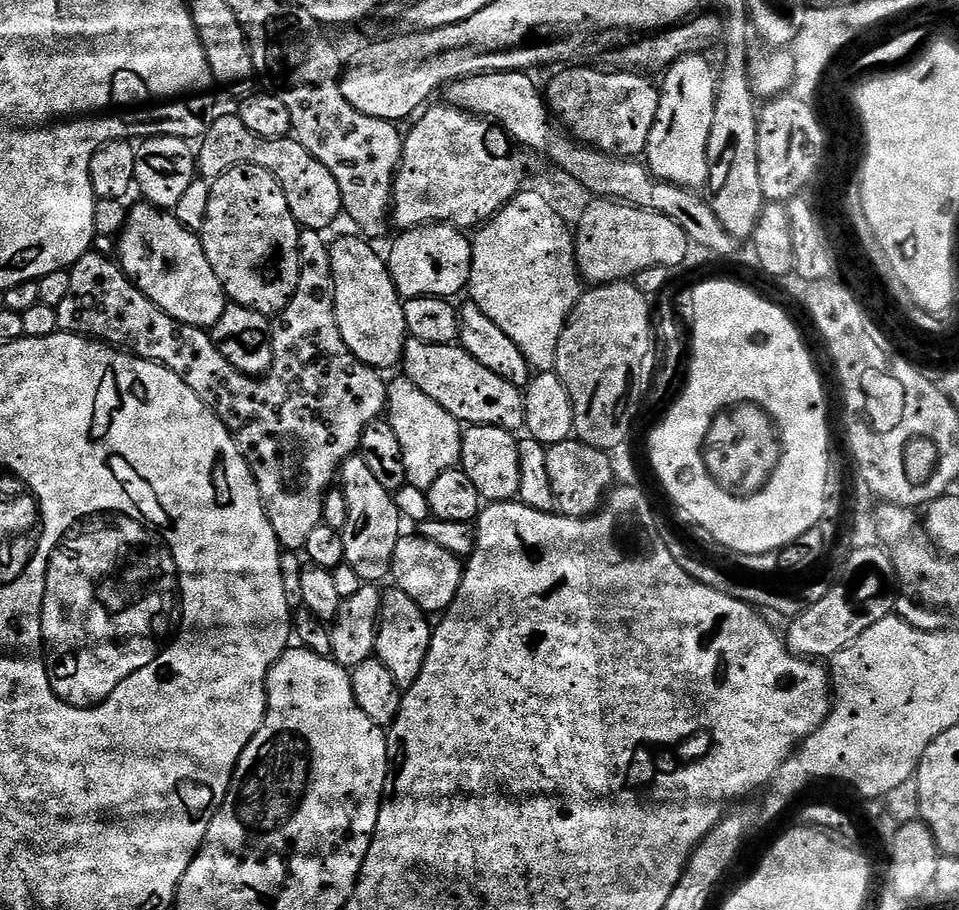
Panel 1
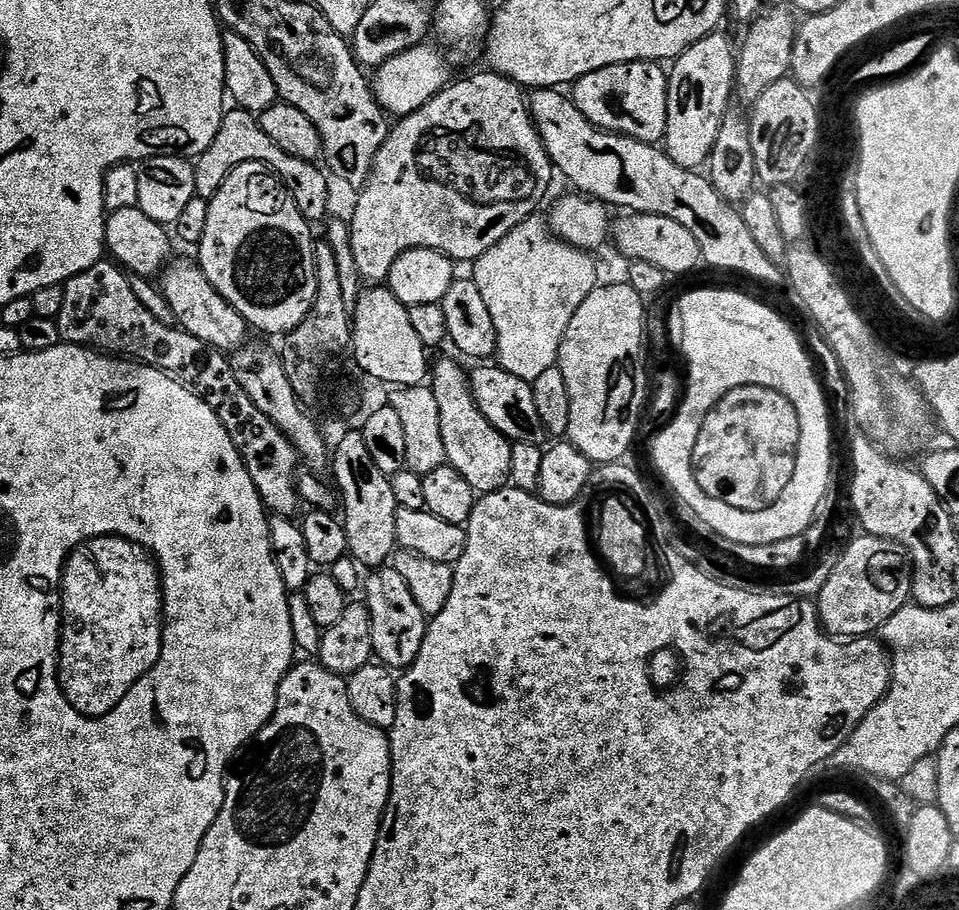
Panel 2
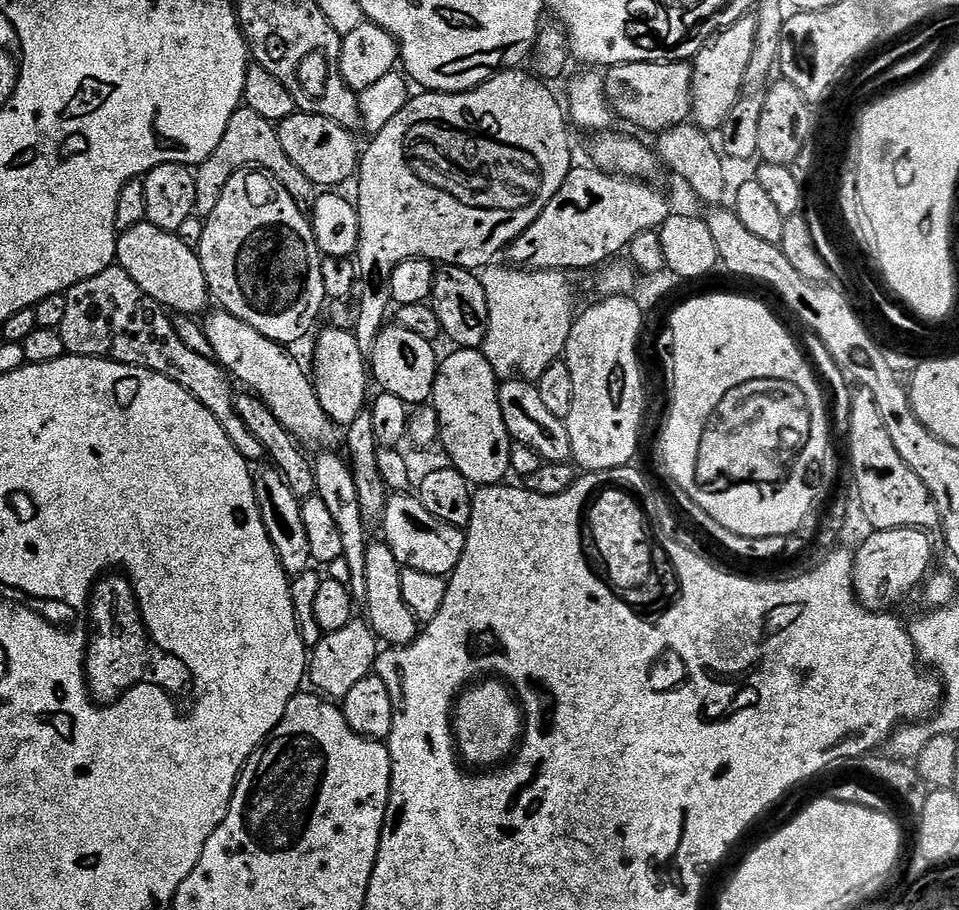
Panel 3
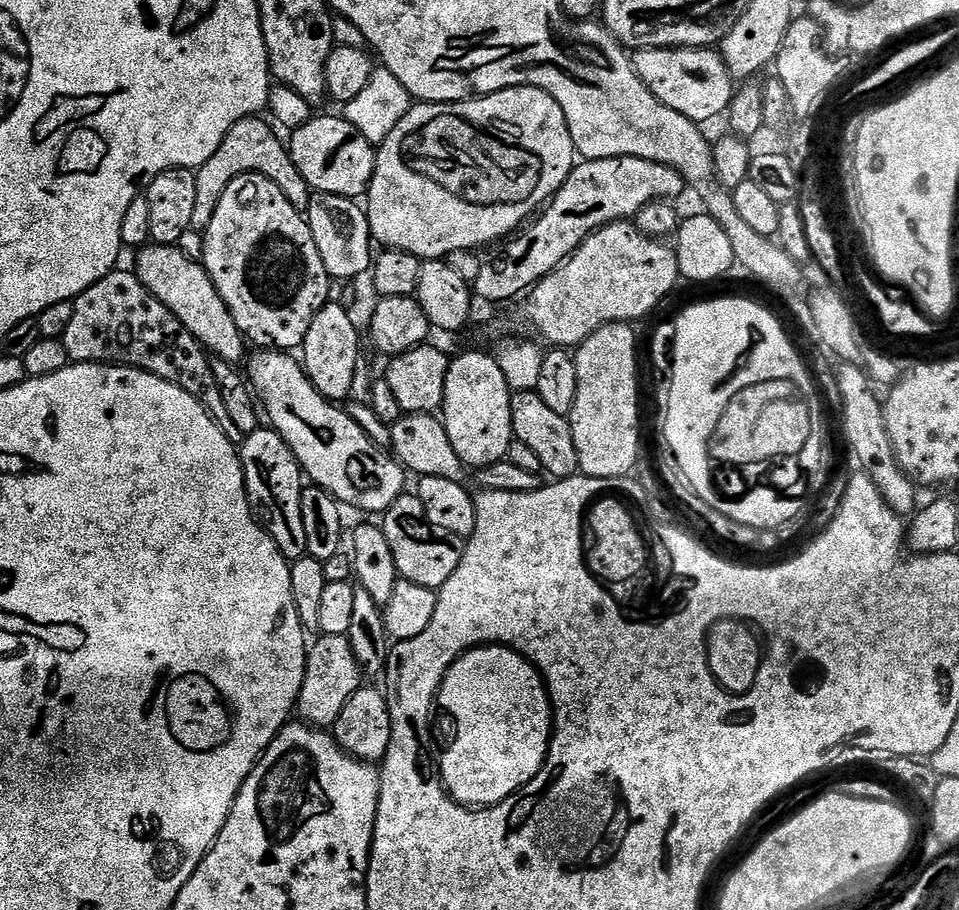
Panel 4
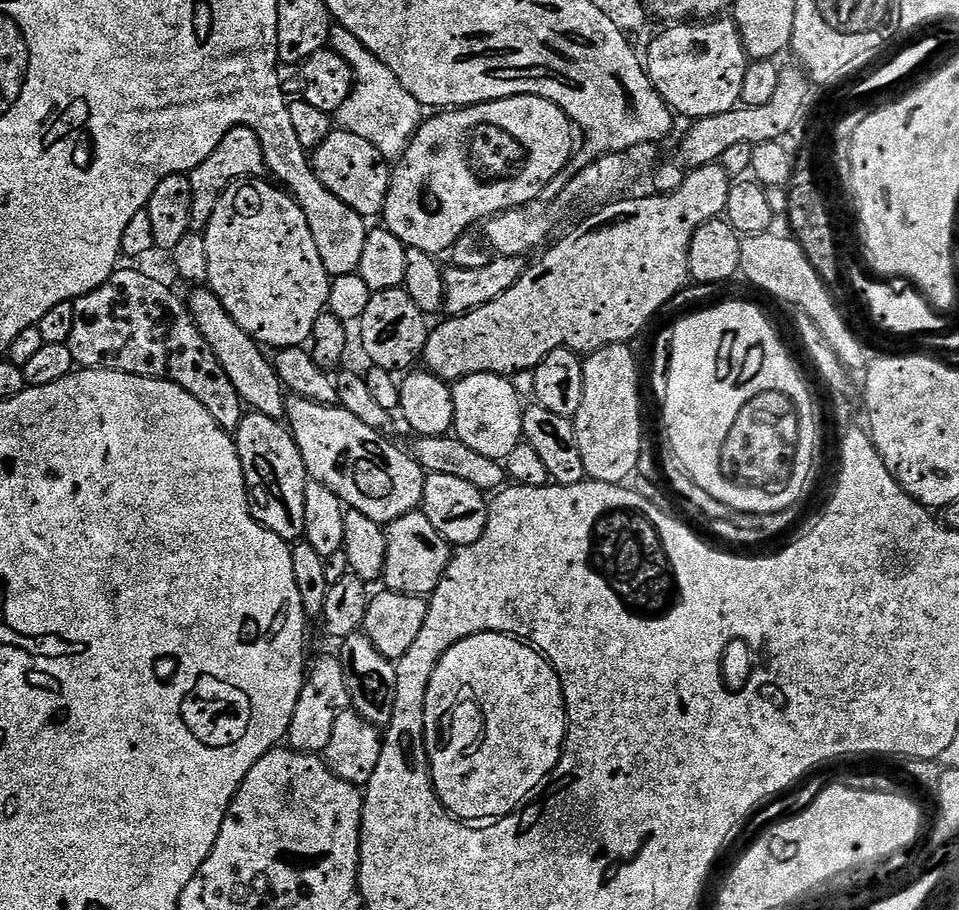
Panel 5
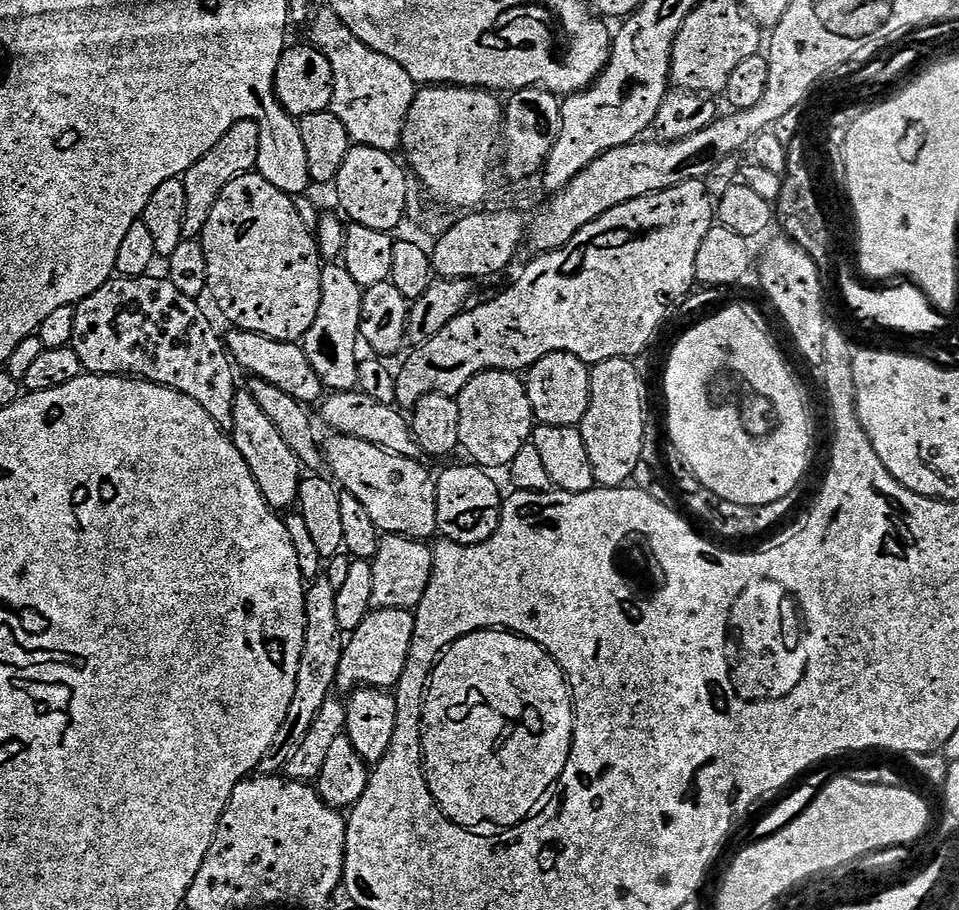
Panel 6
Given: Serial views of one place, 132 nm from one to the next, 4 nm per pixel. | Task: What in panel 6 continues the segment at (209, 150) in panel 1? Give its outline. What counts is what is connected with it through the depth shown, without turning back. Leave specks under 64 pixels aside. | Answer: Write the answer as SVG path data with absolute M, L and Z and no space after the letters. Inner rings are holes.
M243 120L230 126L230 130L226 130L222 142L218 142L218 146L214 146L214 150L210 150L202 158L198 158L198 162L194 162L194 166L190 166L190 170L185 172L182 177L186 186L185 240L203 237L204 227L210 218L210 210L222 194L222 190L226 190L226 186L230 182L234 182L234 178L255 173L261 160L260 127L254 120Z

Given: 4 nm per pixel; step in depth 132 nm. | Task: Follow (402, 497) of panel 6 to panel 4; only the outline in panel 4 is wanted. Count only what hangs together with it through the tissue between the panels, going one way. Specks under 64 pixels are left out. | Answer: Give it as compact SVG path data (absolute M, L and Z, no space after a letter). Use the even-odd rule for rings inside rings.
M256 350L247 357L247 379L259 407L268 411L267 423L275 428L300 463L303 475L315 487L324 489L341 505L361 508L364 512L387 512L389 506L405 495L406 469L387 447L380 447L367 436L362 426L347 415L343 407L327 400L311 384L304 365L295 355L284 350Z

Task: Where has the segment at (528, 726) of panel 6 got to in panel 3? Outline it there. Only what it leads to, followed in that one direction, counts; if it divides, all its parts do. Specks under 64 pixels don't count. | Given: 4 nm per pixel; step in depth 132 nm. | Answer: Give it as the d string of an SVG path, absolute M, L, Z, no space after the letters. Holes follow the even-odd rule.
M484 678L460 693L451 726L461 761L476 770L492 770L515 753L524 734L524 710L507 684L496 678Z

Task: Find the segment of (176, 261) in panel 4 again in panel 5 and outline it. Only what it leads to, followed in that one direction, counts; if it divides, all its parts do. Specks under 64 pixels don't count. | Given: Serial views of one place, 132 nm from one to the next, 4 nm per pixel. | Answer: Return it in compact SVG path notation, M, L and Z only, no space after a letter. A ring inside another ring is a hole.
M200 286L195 289L196 292L192 296L192 301L187 301L186 307L192 313L192 320L200 327L202 338L206 338L206 342L210 346L210 350L214 350L214 354L218 358L218 362L222 362L222 370L226 370L226 378L230 378L230 382L234 382L234 390L238 390L241 401L251 411L266 414L266 418L274 418L283 421L286 416L286 389L279 374L276 372L276 365L271 359L264 357L265 349L252 339L250 334L246 334L246 330L242 330L242 326L238 326L234 322L234 318L230 318L230 314L226 314L226 310L222 306L222 302L218 302L218 298L207 287Z

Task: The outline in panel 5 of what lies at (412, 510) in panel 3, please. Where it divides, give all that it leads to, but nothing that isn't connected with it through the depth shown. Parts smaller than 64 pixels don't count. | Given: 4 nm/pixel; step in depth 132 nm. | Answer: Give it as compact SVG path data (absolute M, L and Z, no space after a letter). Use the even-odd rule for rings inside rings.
M422 510L406 514L395 520L394 523L387 525L386 535L388 545L386 546L386 566L382 577L383 587L387 591L397 592L398 594L431 597L432 591L438 586L438 582L442 582L442 578L448 569L448 563L452 561L453 545L448 544L446 538L442 538L442 534L438 534L438 530L434 530L430 518L426 518L426 514Z

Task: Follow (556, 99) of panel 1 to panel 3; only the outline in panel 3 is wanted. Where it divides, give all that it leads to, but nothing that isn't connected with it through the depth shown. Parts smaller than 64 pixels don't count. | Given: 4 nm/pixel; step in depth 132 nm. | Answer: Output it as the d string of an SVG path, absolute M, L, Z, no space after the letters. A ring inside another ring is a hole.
M614 64L603 73L604 93L613 113L644 132L659 134L667 128L689 123L692 114L692 65L678 64Z

